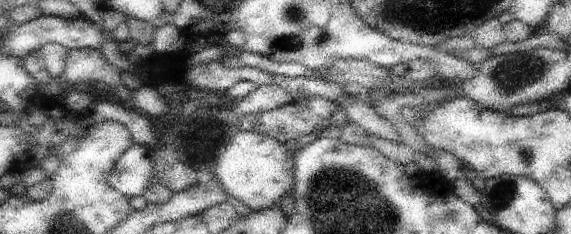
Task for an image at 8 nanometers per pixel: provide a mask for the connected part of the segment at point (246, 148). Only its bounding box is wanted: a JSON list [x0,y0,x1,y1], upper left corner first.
[214,131,296,212]

